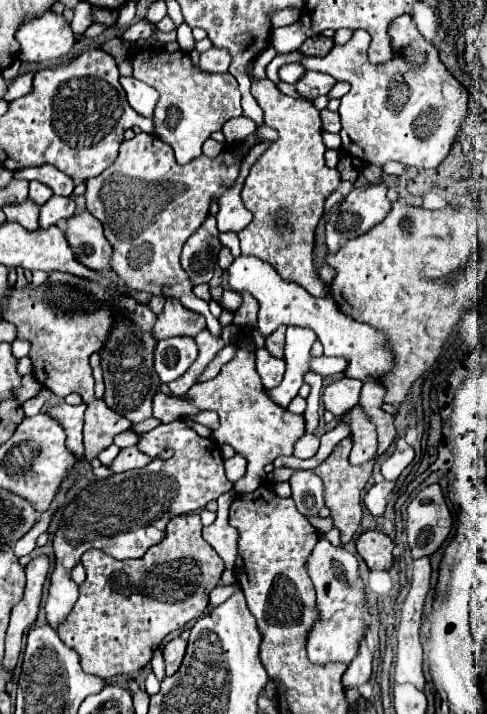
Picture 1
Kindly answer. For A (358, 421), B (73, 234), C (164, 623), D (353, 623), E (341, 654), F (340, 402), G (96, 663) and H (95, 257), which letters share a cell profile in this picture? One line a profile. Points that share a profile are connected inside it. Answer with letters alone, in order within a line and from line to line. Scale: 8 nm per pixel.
A
B H
C G
D E
F

